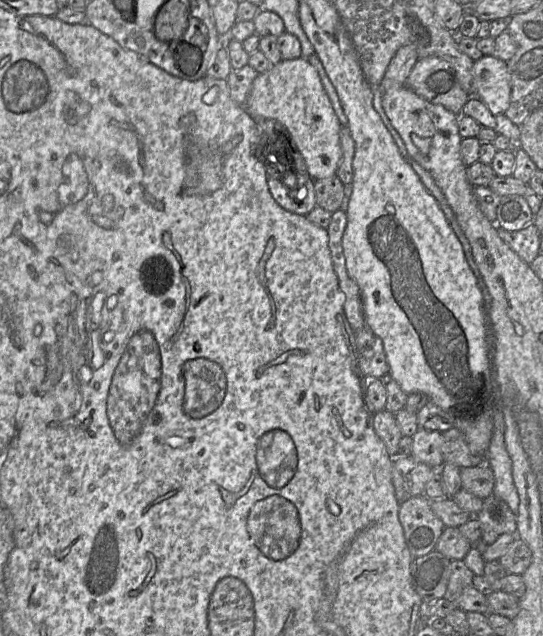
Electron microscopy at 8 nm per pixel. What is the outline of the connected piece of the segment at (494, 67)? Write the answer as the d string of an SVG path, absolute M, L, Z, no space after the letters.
M483 55L473 64L474 96L494 115L502 115L510 105L511 76L505 61Z

